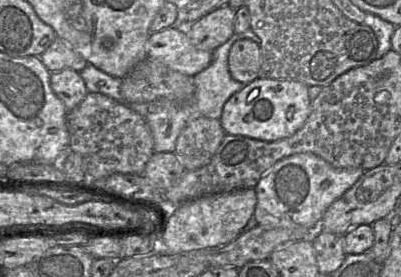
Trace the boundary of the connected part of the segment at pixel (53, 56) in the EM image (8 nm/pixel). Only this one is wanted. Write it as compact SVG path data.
M59 37L39 58L50 73L64 69L72 69L79 73L87 66L86 60Z

